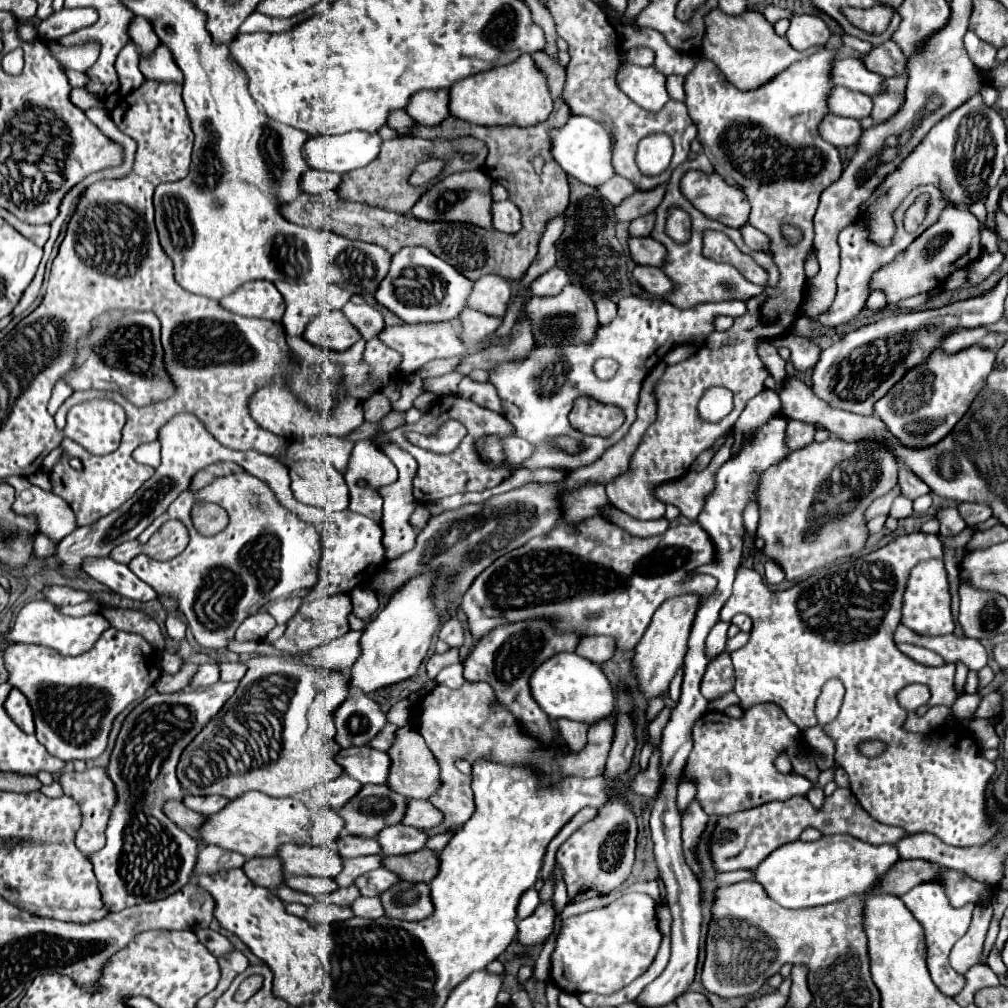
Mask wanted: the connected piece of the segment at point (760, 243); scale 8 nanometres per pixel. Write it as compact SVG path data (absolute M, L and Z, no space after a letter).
M745 224L745 226L741 226L741 236L743 236L743 240L745 240L745 244L747 244L749 248L767 252L767 246L769 246L769 238L767 238L763 232L759 232L757 228L753 228L753 226Z

